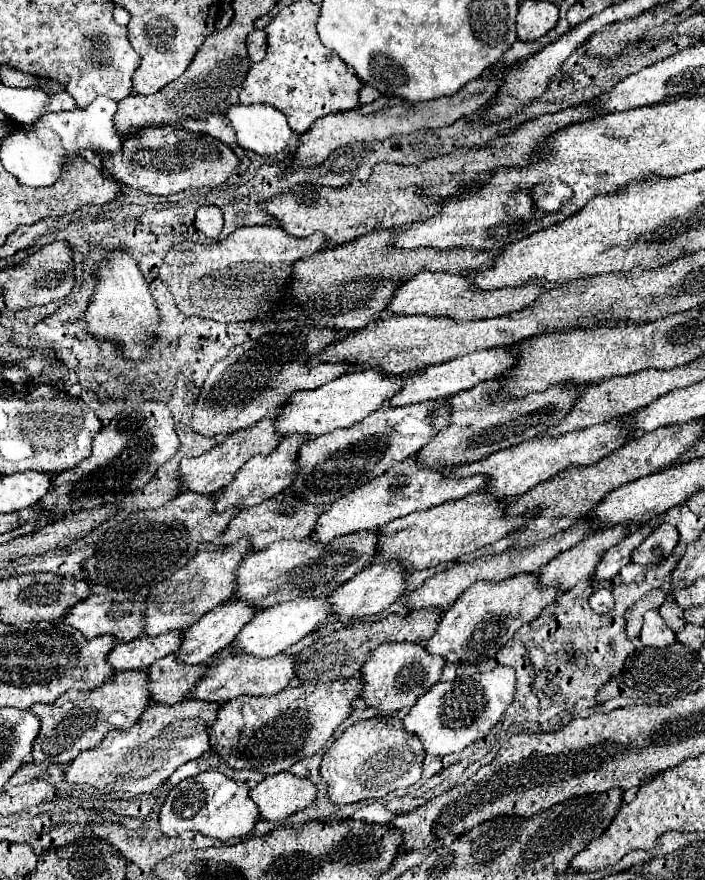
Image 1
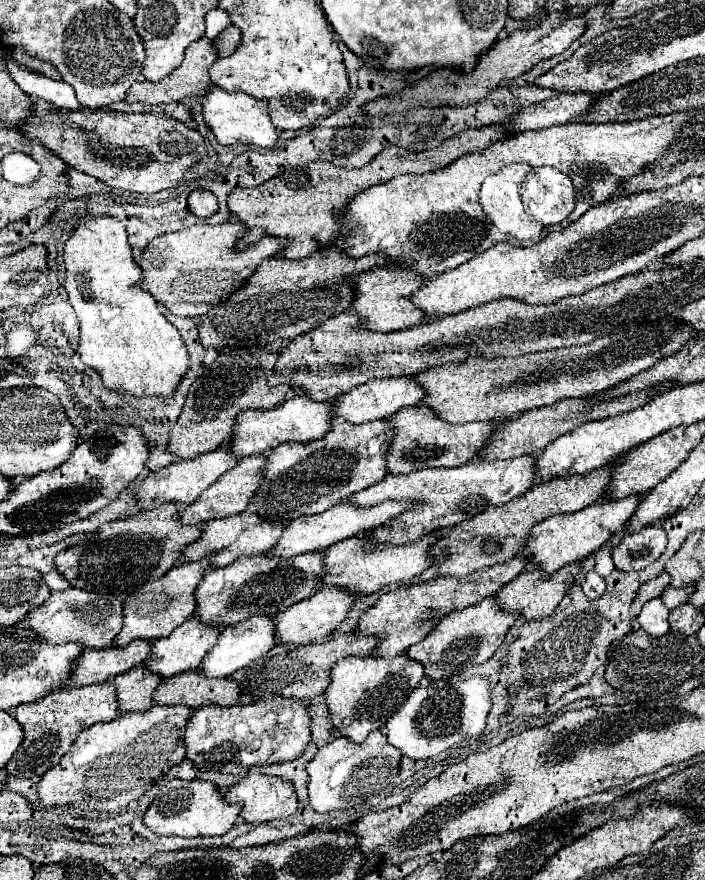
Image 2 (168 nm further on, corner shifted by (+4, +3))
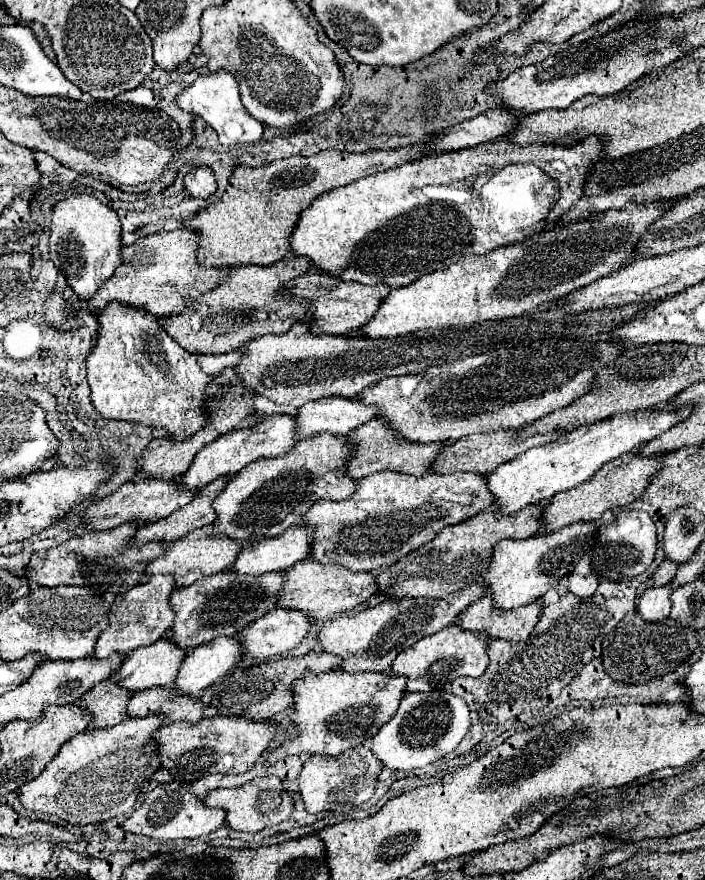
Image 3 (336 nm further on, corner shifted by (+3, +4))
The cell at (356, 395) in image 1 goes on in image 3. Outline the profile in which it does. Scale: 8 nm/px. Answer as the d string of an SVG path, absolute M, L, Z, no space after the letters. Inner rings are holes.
M271 415L269 419L259 423L257 427L245 427L239 431L225 433L225 435L217 437L215 441L211 441L209 445L205 445L195 455L195 459L189 465L189 469L185 471L185 475L181 475L177 479L177 483L181 483L181 487L187 491L195 491L195 489L205 487L207 483L219 479L219 477L231 477L235 473L239 473L243 467L247 467L253 461L259 461L261 457L263 459L281 457L295 445L295 441L297 441L297 433L295 433L293 415Z

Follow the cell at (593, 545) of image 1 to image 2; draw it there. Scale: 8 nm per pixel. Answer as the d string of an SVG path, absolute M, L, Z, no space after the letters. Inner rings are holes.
M578 560L576 564L566 564L564 570L548 576L548 580L540 580L540 572L532 572L526 570L520 576L516 576L512 582L508 582L500 592L496 592L498 604L510 612L518 612L522 614L526 620L538 620L538 618L546 618L550 616L556 606L560 604L560 600L564 598L564 594L568 592L568 588L574 584L576 574L580 574L584 560Z

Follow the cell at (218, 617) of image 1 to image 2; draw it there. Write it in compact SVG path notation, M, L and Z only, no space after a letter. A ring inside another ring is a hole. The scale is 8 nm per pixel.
M190 616L170 636L154 640L152 652L144 660L144 666L148 670L152 670L154 674L164 676L164 678L170 678L174 674L180 674L180 672L186 672L186 670L194 670L194 668L200 666L200 660L204 660L204 656L208 654L208 648L212 648L212 644L216 644L220 632L222 630L216 628L216 624L212 624L212 628L204 628L204 624L200 624L200 620L196 620L196 616Z

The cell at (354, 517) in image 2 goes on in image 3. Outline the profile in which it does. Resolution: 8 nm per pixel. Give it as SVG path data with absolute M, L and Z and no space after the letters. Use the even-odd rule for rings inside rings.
M295 525L275 539L245 545L229 571L235 571L237 575L263 575L271 571L285 571L293 567L293 563L307 559L313 541L309 533L311 531L303 525Z

